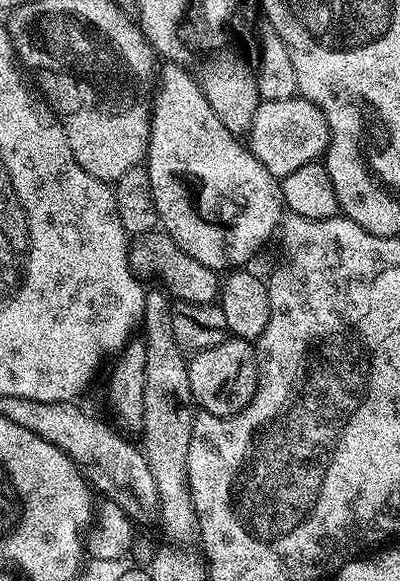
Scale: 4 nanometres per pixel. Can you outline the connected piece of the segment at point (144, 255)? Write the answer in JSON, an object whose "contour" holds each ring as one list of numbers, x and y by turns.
{"contour":[[155,231,150,235,143,235,132,240,127,261,131,265,131,272,136,277,140,279,156,277,157,280,163,281,162,288,176,302,188,301,198,305,209,305,218,298,221,288,220,274,216,270,205,267,205,263,197,263,197,259,193,259,193,255,181,251,181,247,177,247,175,240,162,232]]}

